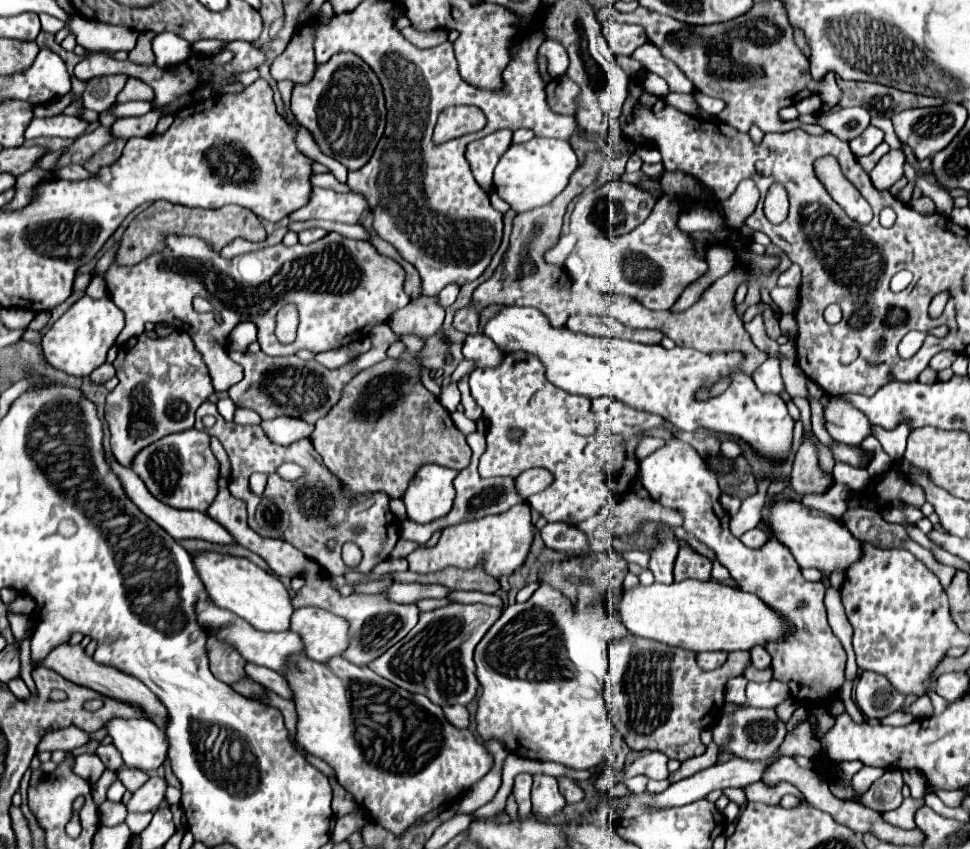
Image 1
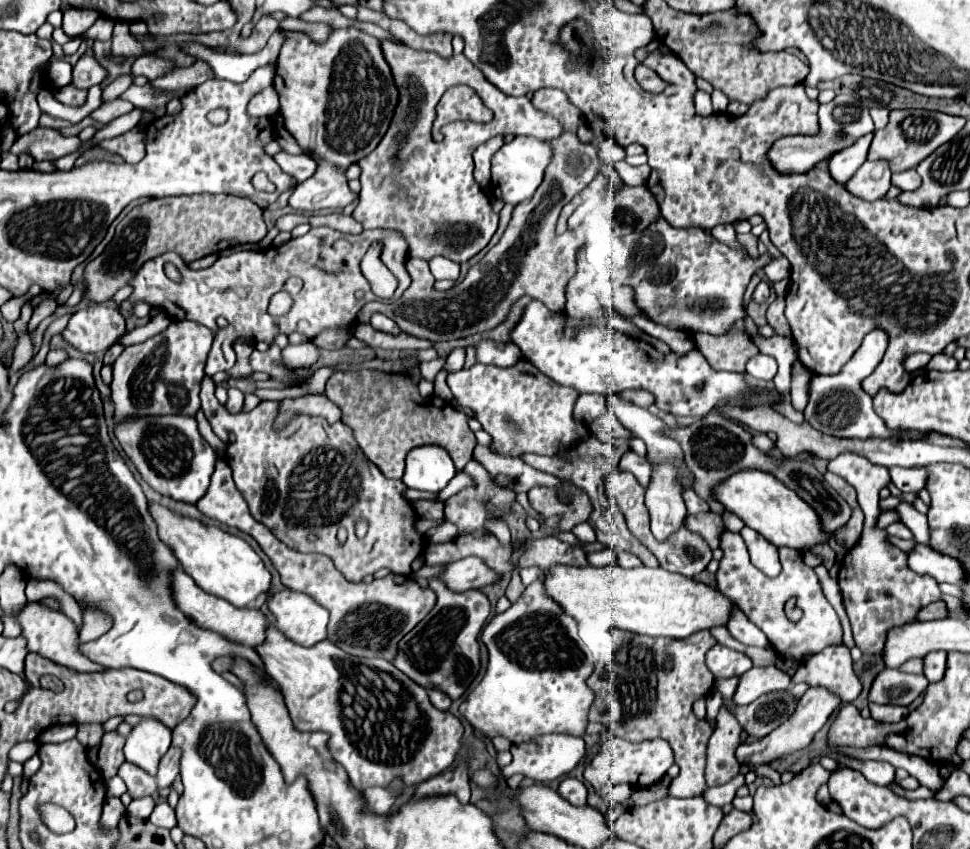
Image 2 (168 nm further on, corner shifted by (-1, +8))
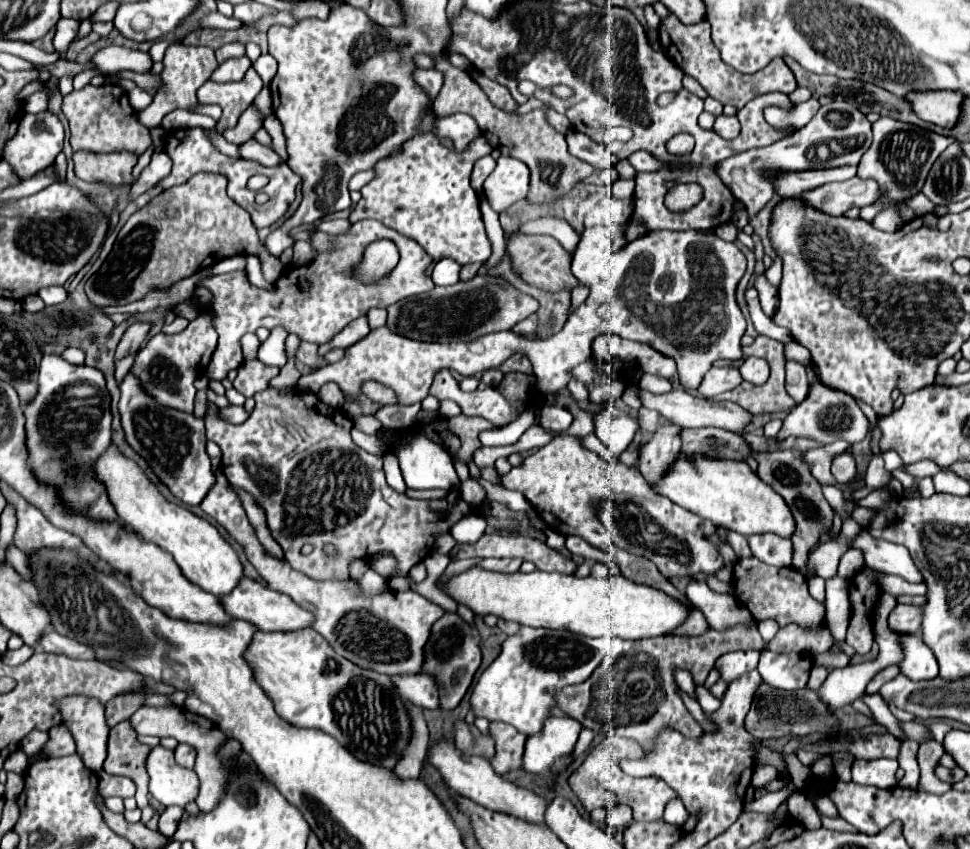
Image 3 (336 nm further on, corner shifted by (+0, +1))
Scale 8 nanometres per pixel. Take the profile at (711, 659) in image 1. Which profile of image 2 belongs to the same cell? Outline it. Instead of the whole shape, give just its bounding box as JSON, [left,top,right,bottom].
[707,646,753,678]

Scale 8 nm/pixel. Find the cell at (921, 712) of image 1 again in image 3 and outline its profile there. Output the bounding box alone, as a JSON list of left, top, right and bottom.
[900,635,938,681]

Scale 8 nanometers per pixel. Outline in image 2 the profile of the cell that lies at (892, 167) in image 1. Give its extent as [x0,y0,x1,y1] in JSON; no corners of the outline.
[845,160,891,202]

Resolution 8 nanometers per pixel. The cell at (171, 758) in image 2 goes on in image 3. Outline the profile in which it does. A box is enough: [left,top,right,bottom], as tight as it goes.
[174,745,196,769]

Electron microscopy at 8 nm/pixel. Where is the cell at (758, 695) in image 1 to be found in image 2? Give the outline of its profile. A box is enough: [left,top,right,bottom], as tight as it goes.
[733,666,791,704]

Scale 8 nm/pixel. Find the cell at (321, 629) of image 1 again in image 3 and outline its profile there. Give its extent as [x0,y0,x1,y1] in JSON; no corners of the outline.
[220,579,314,633]

